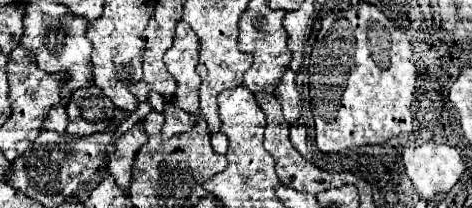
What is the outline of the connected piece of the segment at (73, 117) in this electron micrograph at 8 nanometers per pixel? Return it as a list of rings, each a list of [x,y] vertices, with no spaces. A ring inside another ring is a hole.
[[[83,87],[75,91],[73,99],[67,105],[69,125],[67,133],[73,137],[91,137],[95,133],[103,133],[115,115],[115,105],[99,87]]]

